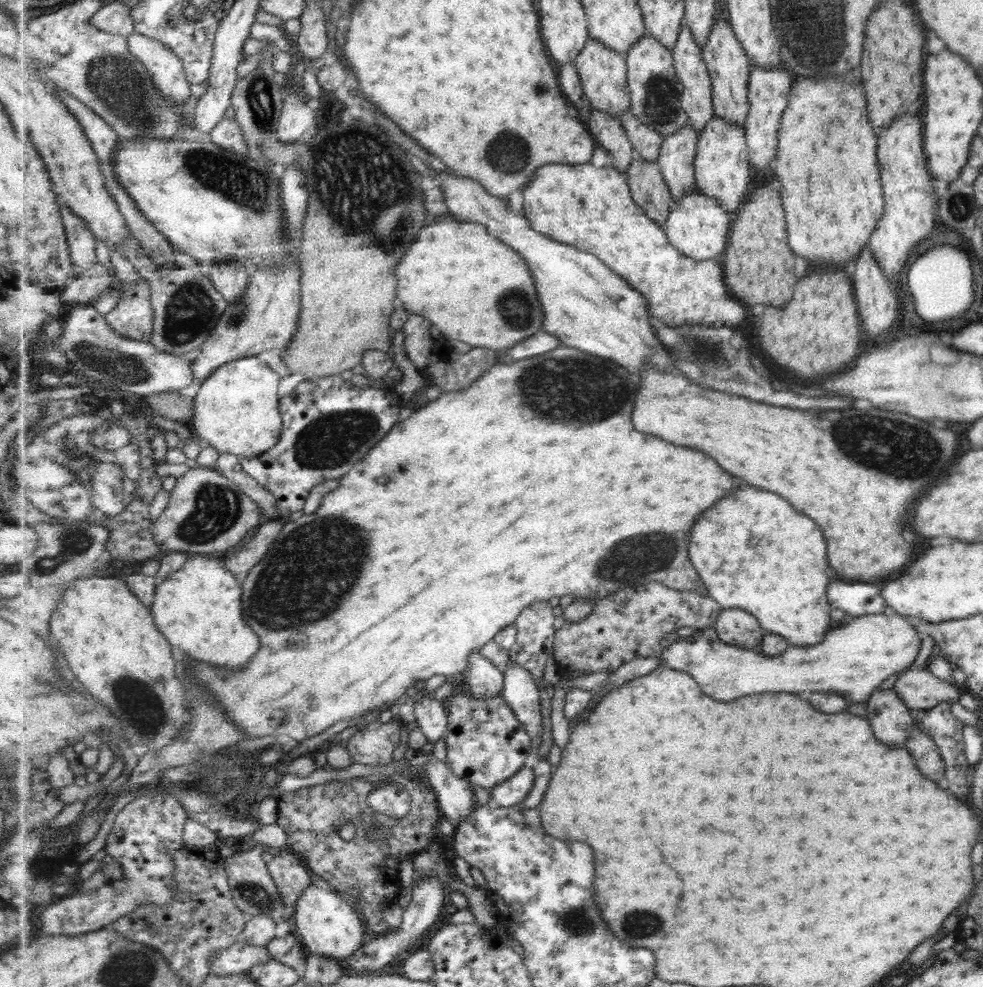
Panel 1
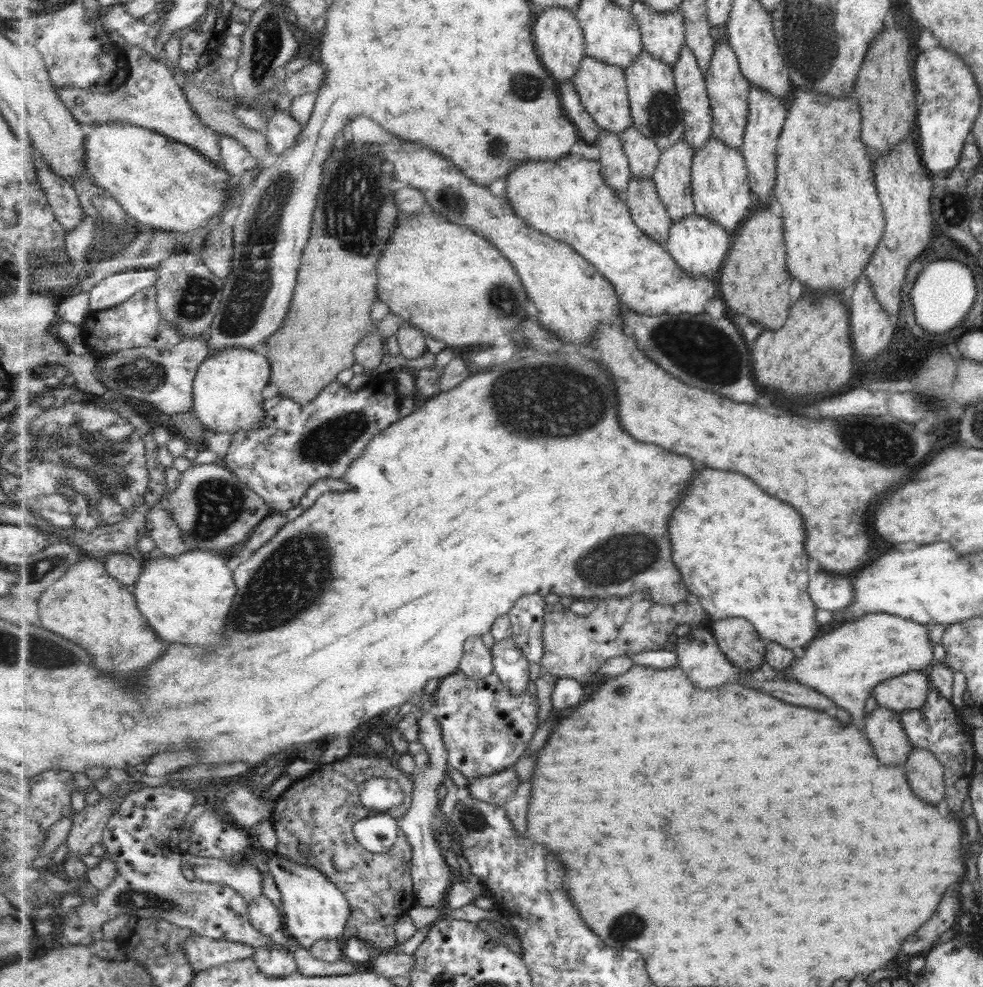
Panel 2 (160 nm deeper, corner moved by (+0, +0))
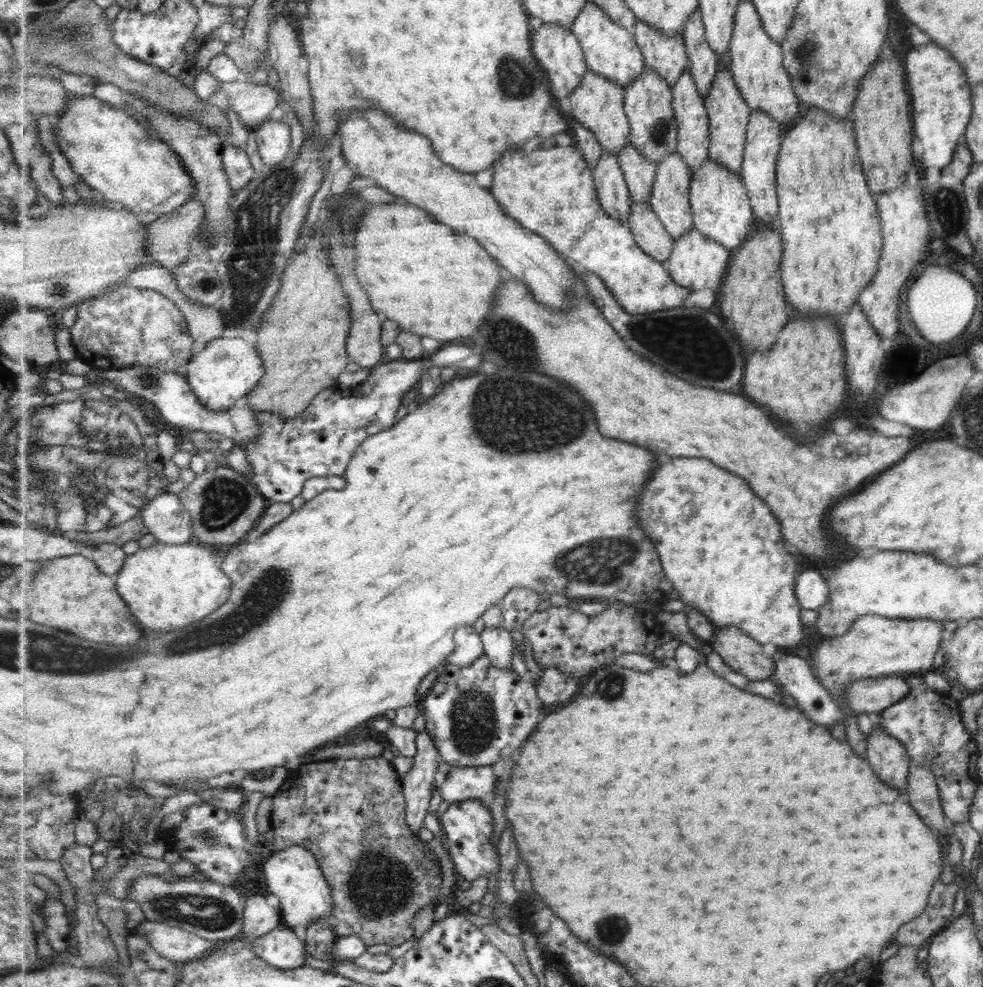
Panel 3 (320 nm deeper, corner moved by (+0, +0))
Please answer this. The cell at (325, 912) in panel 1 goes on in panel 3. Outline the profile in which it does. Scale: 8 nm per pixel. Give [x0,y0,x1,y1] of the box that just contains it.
[261,845,333,928]

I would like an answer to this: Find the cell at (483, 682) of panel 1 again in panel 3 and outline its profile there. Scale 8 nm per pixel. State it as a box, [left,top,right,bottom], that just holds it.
[449,625,485,667]

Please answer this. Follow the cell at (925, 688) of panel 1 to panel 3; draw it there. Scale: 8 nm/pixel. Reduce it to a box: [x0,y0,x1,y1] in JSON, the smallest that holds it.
[844,675,909,714]

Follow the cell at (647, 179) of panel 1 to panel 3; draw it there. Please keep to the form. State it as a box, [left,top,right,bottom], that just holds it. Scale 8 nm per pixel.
[627,202,675,269]

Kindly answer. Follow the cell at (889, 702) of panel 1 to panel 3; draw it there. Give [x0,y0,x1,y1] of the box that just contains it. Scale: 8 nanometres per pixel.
[864,724,909,792]

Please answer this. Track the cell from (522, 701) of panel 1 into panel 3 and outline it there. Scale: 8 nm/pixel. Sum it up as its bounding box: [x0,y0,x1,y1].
[481,626,514,672]

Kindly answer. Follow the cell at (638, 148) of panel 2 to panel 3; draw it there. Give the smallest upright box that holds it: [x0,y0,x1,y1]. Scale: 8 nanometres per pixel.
[619,142,658,202]

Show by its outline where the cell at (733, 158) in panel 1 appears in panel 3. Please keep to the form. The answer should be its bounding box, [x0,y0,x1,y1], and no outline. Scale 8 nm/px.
[690,158,753,252]

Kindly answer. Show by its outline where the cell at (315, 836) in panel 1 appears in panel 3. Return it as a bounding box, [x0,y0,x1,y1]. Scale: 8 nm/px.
[268,755,443,947]

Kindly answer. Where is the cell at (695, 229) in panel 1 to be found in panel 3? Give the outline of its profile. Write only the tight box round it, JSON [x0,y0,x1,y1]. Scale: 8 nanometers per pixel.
[668,228,731,291]

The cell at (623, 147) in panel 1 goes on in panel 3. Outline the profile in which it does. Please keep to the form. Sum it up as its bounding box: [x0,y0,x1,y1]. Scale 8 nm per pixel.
[594,151,633,225]

